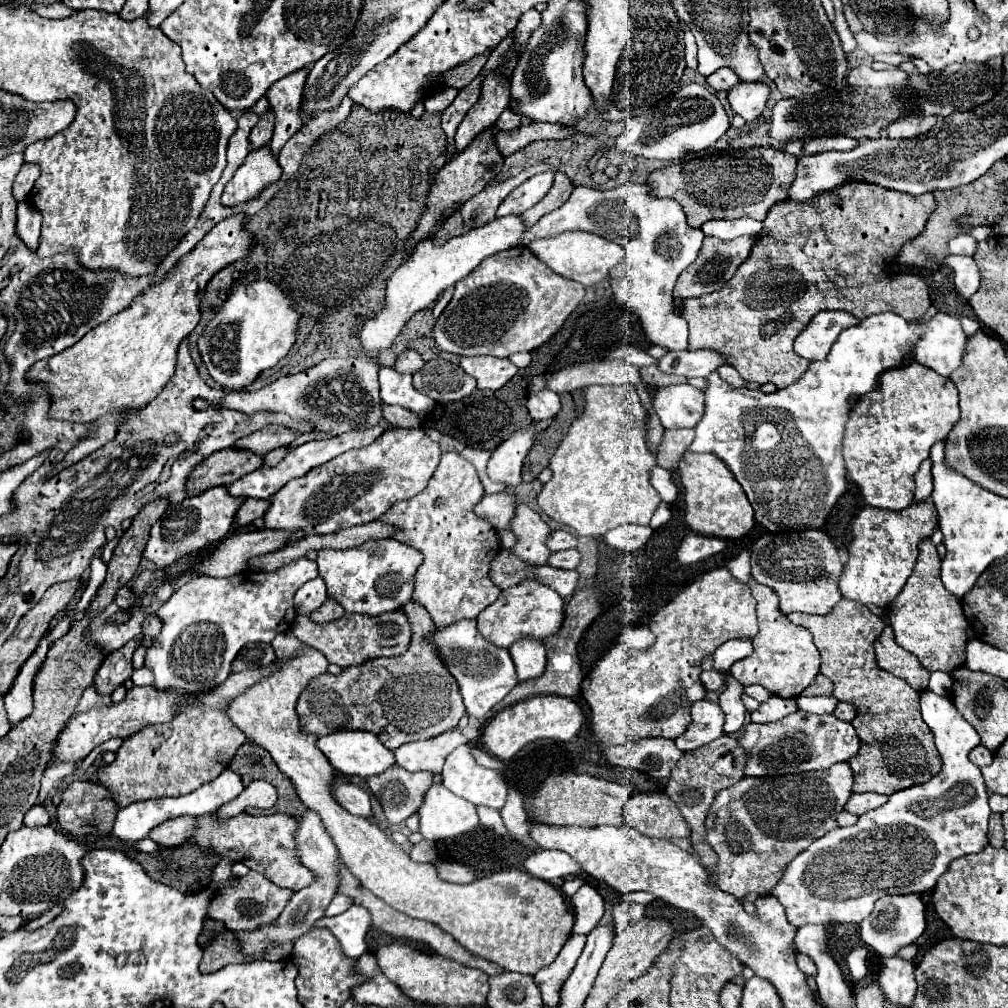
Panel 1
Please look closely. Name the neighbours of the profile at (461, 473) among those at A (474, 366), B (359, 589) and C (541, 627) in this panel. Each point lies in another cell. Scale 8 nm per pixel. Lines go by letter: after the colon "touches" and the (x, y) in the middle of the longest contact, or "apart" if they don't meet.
A: apart
B: touches (419, 564)
C: touches (489, 604)

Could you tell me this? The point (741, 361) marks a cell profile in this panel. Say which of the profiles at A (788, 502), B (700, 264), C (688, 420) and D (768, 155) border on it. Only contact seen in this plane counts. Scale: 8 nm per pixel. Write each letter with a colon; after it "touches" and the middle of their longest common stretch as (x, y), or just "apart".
A: touches (888, 311)
B: touches (726, 281)
C: apart
D: touches (773, 205)

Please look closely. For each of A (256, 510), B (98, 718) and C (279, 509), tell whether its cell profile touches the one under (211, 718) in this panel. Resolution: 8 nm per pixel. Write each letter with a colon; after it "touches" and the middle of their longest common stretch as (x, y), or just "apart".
A: apart
B: touches (157, 723)
C: apart

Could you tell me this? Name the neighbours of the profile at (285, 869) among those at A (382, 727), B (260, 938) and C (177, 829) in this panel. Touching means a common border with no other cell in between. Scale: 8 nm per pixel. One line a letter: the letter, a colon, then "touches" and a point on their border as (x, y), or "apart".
A: apart
B: touches (299, 860)
C: touches (193, 832)

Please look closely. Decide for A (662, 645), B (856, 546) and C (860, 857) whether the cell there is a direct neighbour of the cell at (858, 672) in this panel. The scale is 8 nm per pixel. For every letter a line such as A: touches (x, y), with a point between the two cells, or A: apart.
A: apart
B: touches (855, 601)
C: touches (935, 749)

